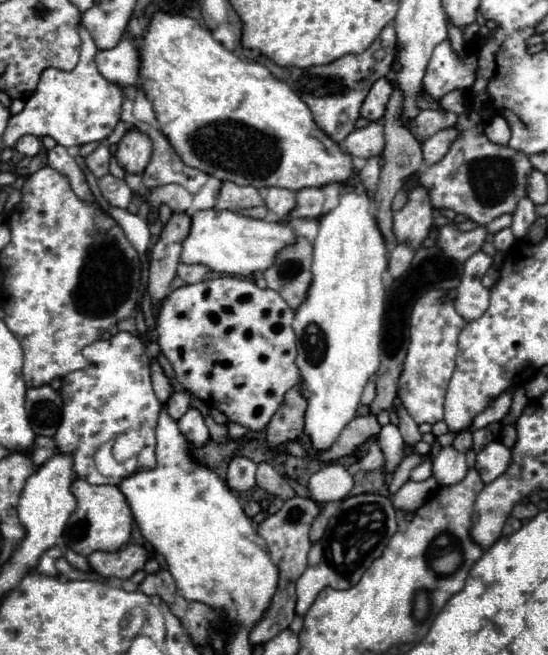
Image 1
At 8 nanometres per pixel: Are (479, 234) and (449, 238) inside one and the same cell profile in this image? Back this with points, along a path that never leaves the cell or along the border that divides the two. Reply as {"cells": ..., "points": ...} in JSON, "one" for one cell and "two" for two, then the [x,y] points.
{"cells":"one","points":[[452,245]]}

